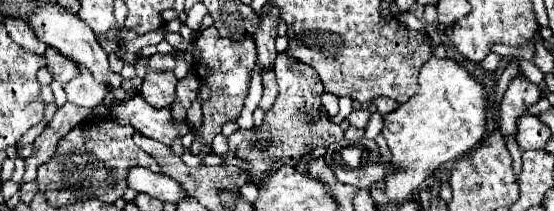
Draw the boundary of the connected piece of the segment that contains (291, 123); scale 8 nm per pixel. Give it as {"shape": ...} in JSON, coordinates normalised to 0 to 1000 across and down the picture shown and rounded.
{"shape":[[[509,251],[498,270],[495,346],[502,374],[505,441],[495,498],[480,526],[473,602],[426,621],[422,640],[412,649],[412,697],[422,725],[422,744],[448,773],[444,810],[451,820],[451,867],[458,877],[473,858],[473,839],[495,791],[495,773],[534,791],[556,735],[556,706],[592,697],[596,678],[621,659],[621,621],[614,611],[614,592],[599,583],[592,536],[588,545],[578,536],[581,507],[578,460],[585,422],[574,346],[563,318],[545,308],[527,270],[520,270],[516,251]]]}

